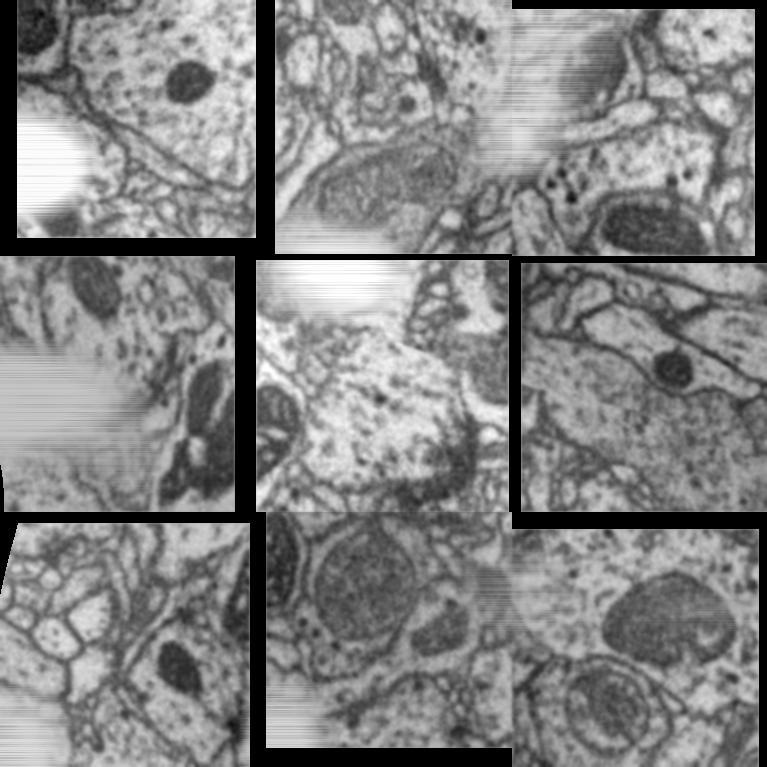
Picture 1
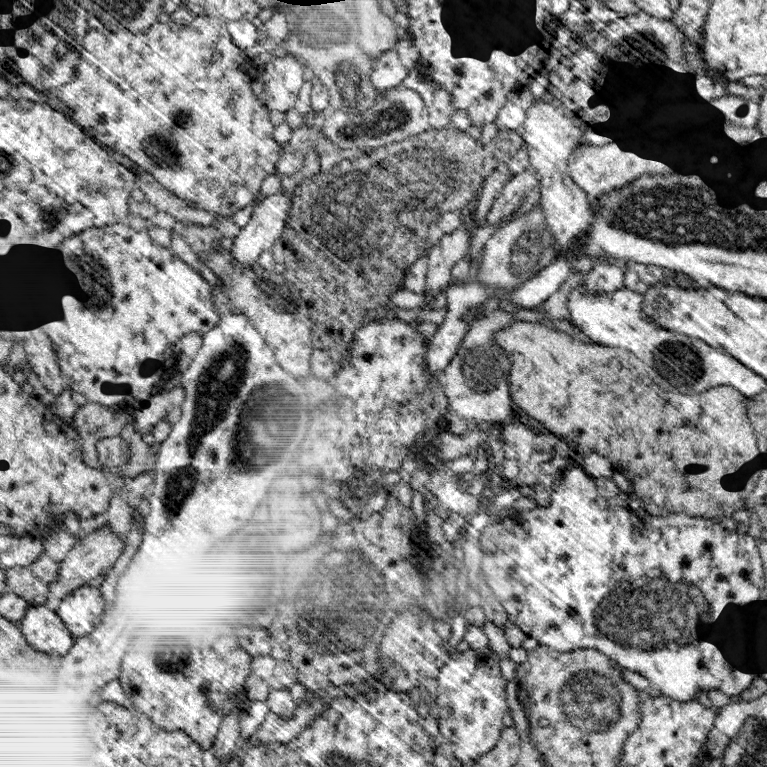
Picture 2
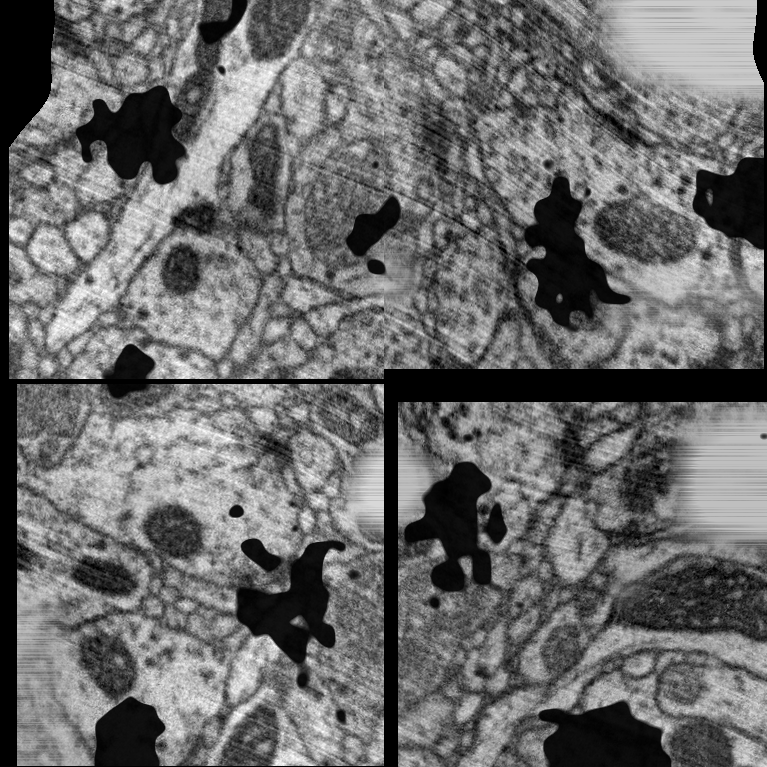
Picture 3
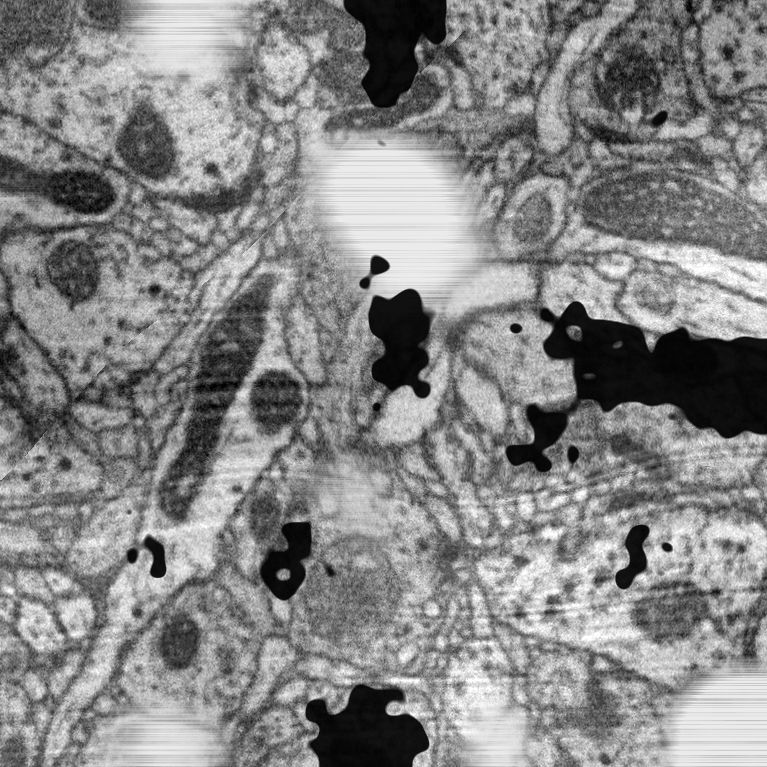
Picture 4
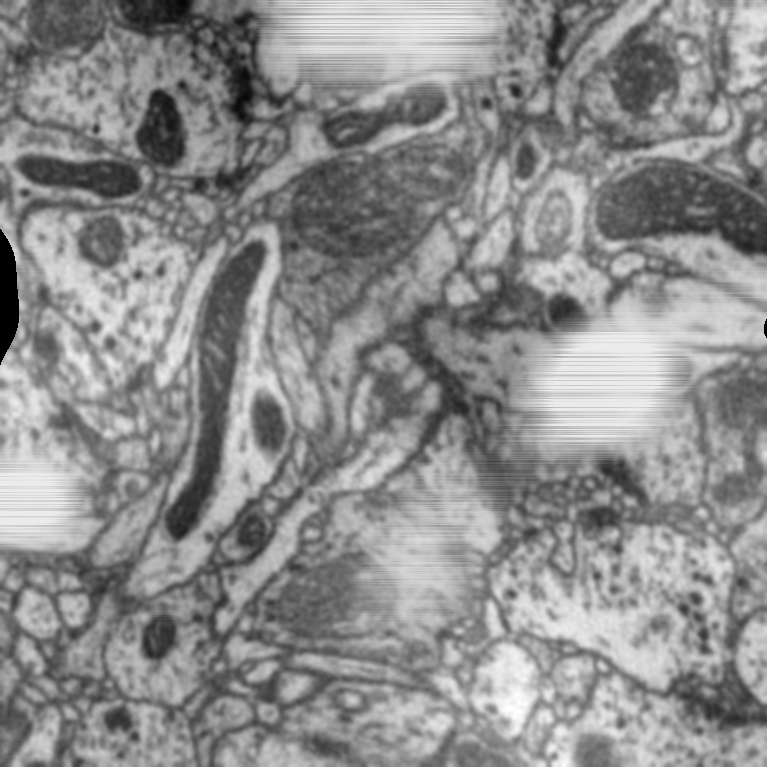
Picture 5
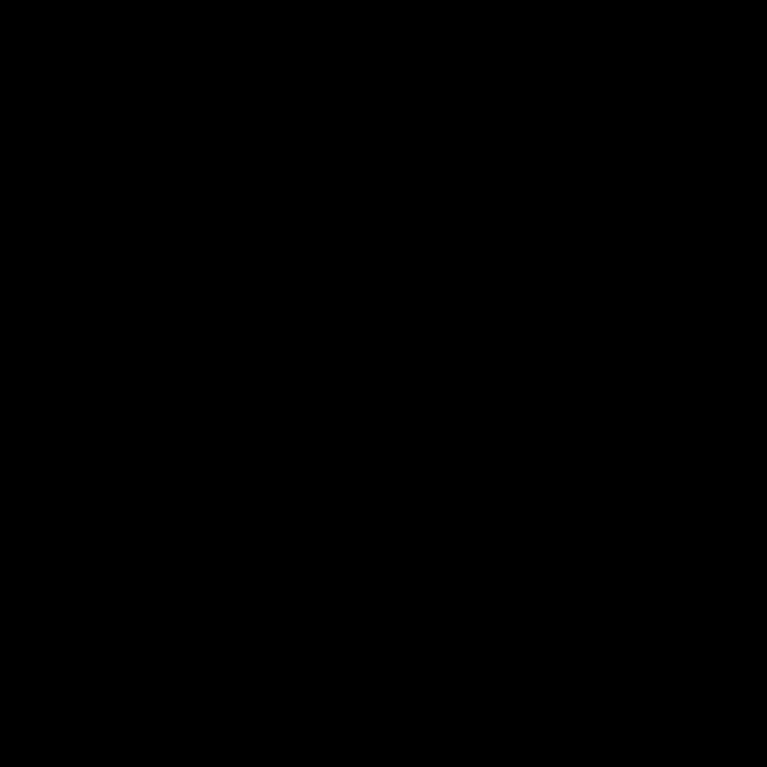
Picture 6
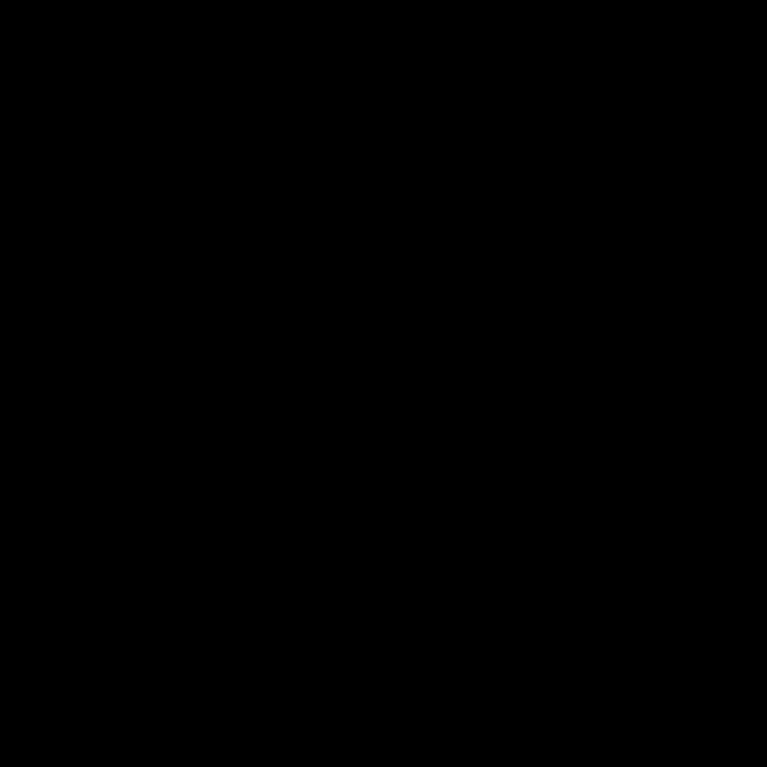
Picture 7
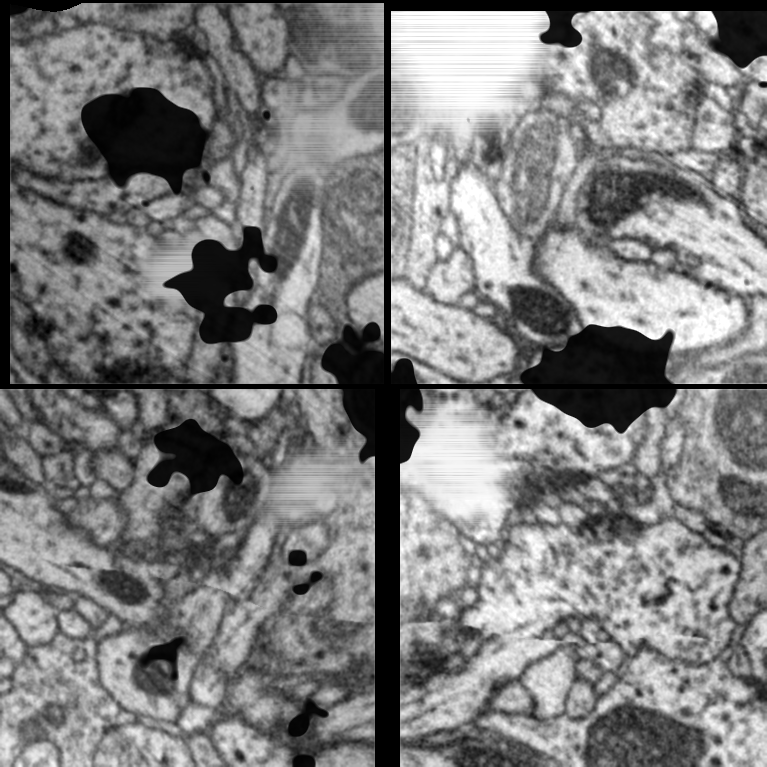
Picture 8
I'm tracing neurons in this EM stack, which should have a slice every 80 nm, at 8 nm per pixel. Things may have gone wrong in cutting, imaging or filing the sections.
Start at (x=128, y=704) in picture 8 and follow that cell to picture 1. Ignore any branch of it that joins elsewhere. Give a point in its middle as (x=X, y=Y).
(x=187, y=685)

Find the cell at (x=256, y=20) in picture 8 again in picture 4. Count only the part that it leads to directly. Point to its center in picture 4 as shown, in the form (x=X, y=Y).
(x=286, y=67)

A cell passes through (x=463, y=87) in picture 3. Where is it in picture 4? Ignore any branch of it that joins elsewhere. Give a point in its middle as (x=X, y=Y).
(x=444, y=514)

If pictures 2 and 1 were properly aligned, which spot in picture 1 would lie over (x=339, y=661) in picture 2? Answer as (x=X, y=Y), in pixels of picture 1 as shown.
(x=362, y=646)

